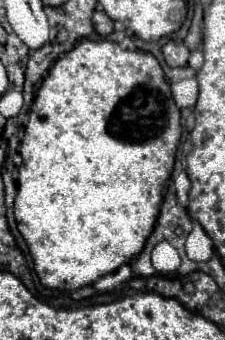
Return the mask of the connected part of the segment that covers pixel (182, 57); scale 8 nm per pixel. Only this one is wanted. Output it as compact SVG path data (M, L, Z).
M168 42L164 48L164 60L168 66L186 66L188 64L188 56L190 56L190 50L182 44L182 42Z

